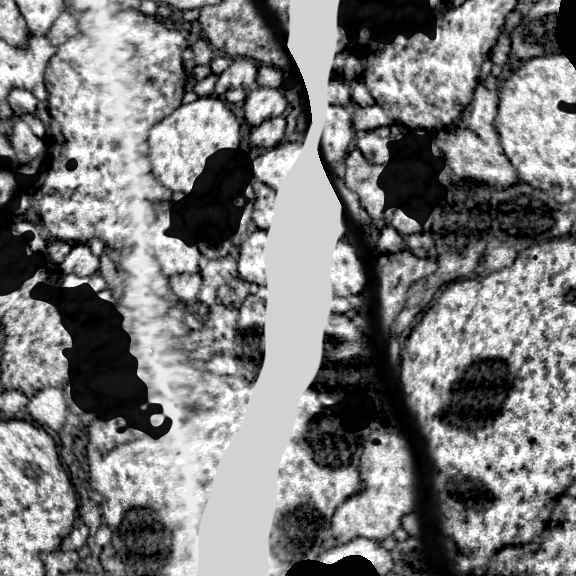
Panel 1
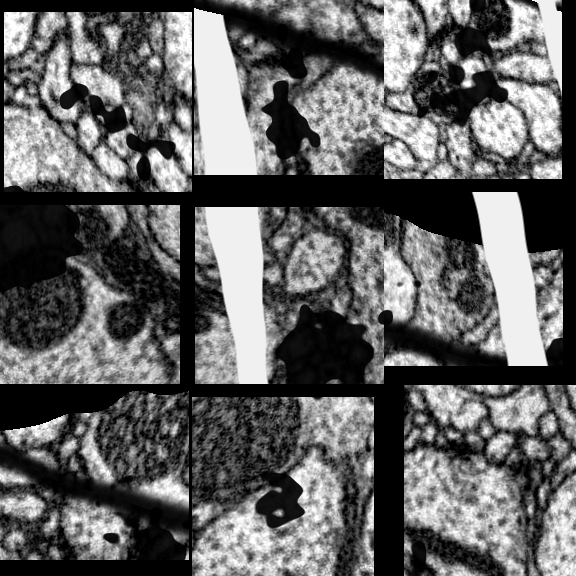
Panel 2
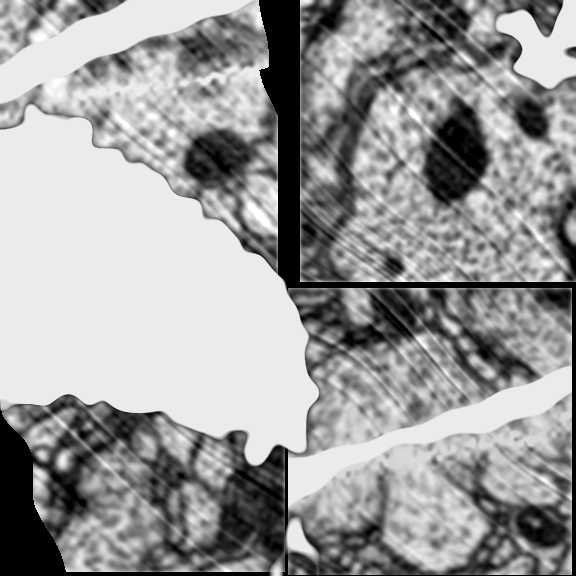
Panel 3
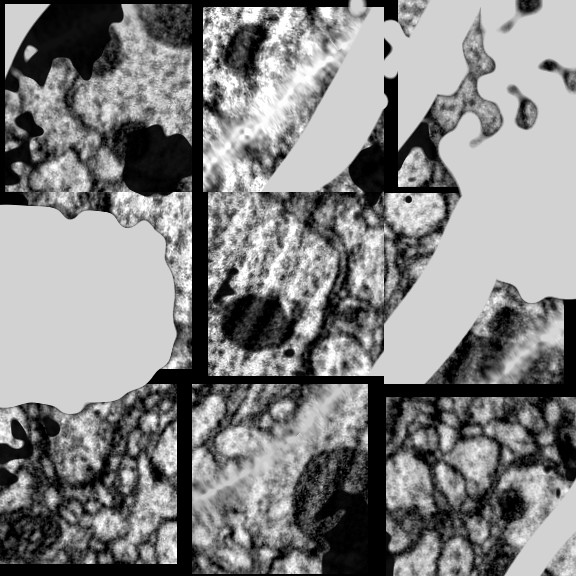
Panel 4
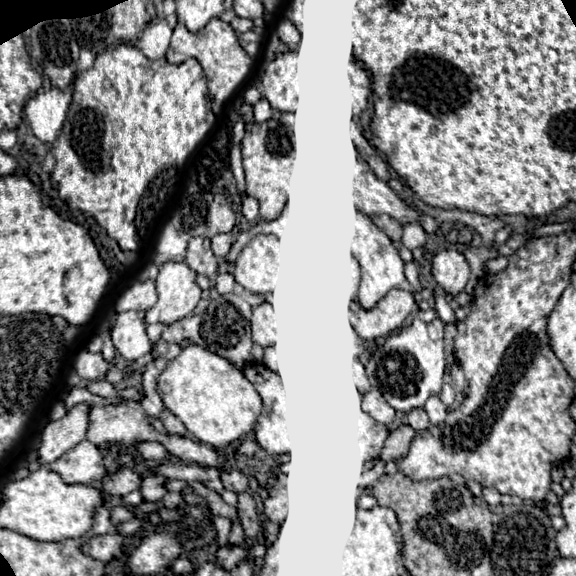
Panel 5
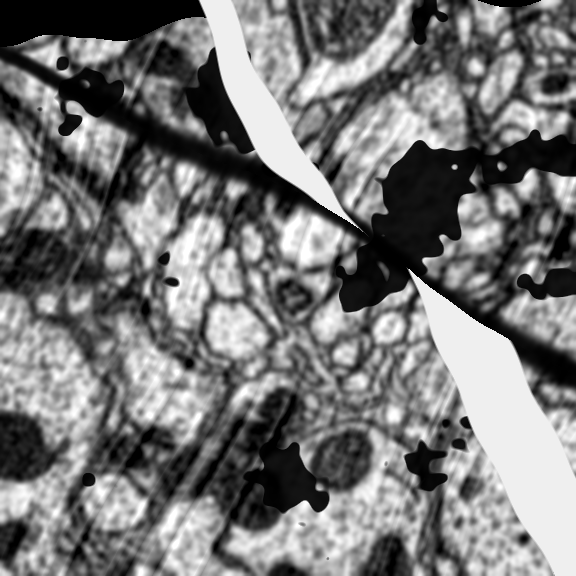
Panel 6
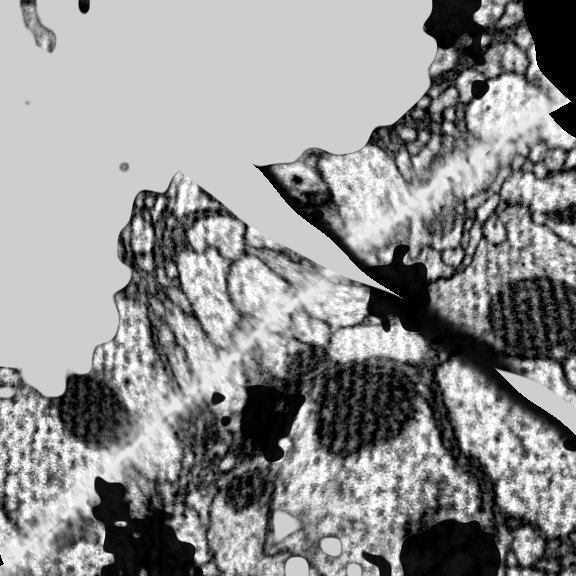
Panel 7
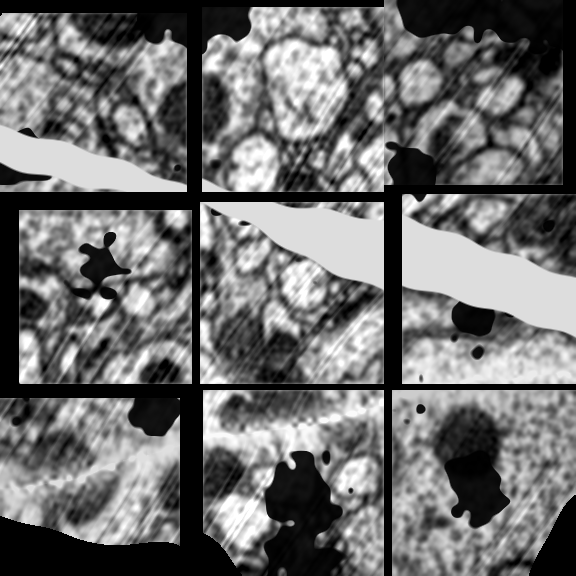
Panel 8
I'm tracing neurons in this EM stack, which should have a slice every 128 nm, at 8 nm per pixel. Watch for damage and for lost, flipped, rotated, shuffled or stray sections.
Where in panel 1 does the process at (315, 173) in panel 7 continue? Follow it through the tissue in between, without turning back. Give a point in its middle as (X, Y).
(260, 105)

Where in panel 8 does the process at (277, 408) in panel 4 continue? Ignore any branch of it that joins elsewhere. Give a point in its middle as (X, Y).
(128, 117)

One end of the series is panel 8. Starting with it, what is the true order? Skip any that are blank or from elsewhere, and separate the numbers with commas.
8, 3, 1, 6, 4, 2, 5, 7

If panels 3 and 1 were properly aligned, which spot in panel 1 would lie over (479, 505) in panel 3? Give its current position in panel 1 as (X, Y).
(182, 187)

